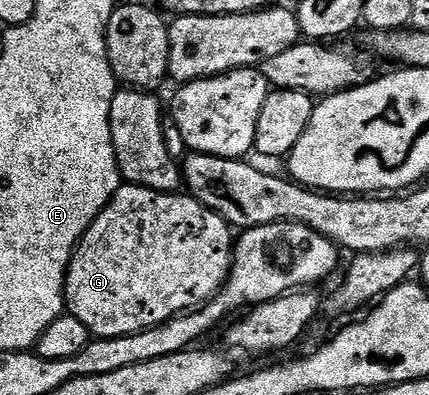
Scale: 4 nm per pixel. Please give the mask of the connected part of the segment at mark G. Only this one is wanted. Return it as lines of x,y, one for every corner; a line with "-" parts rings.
120,183
118,190
113,194
113,198
105,206
105,210
101,210
101,214
97,214
97,218
91,223
89,230
85,230
85,234
80,238
79,244
71,256
71,265
67,268
67,281
63,287
66,311
73,318
77,318
77,322
85,322
85,326
90,330
92,337
104,340
137,334
144,332
147,328
157,328
160,324
175,319
176,316
202,308
203,305
210,303
214,296
219,295
219,291
223,289
223,283
231,273
231,263
235,261
235,241
233,229
227,220
218,216
213,210
209,210
201,202
197,202
190,194
158,192
157,190
142,188
139,183

